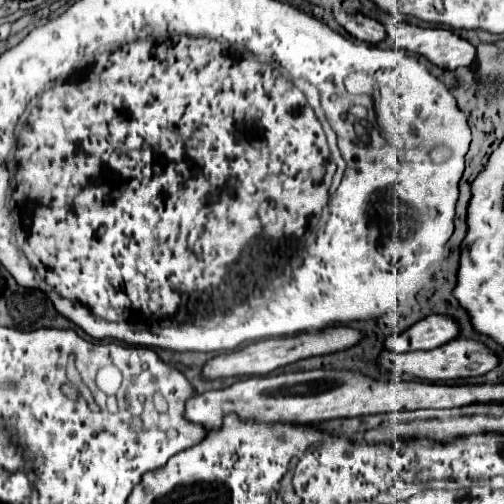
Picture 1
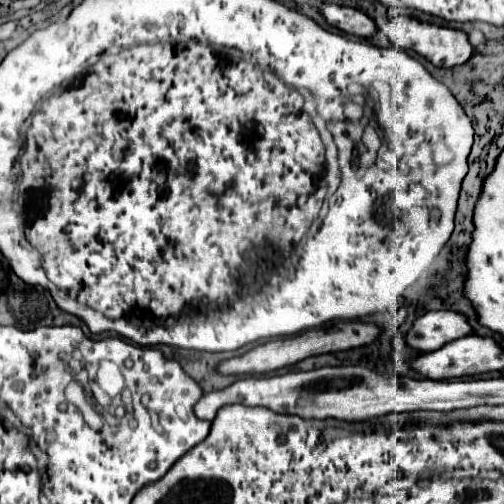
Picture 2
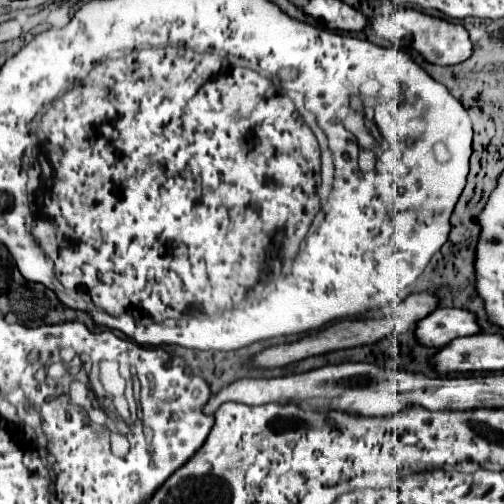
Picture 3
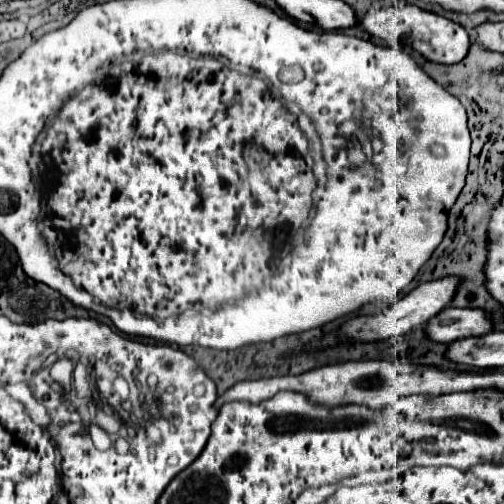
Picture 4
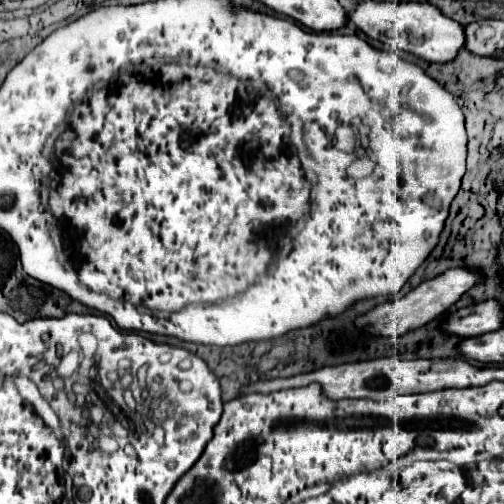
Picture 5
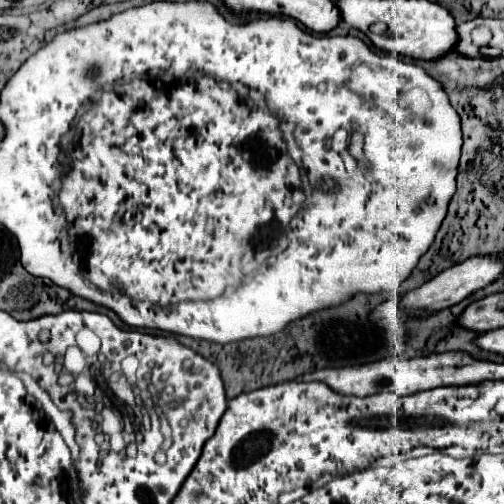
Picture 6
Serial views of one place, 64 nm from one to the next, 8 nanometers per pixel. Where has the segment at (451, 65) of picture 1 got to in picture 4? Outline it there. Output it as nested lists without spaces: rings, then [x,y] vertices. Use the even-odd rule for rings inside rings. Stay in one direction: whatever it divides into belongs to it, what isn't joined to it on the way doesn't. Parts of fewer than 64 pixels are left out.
[[[414,4],[368,10],[358,22],[370,36],[380,38],[384,42],[404,42],[406,48],[420,52],[426,60],[436,64],[456,64],[466,56],[470,48],[468,32],[458,22],[452,22],[440,14],[422,10]]]

